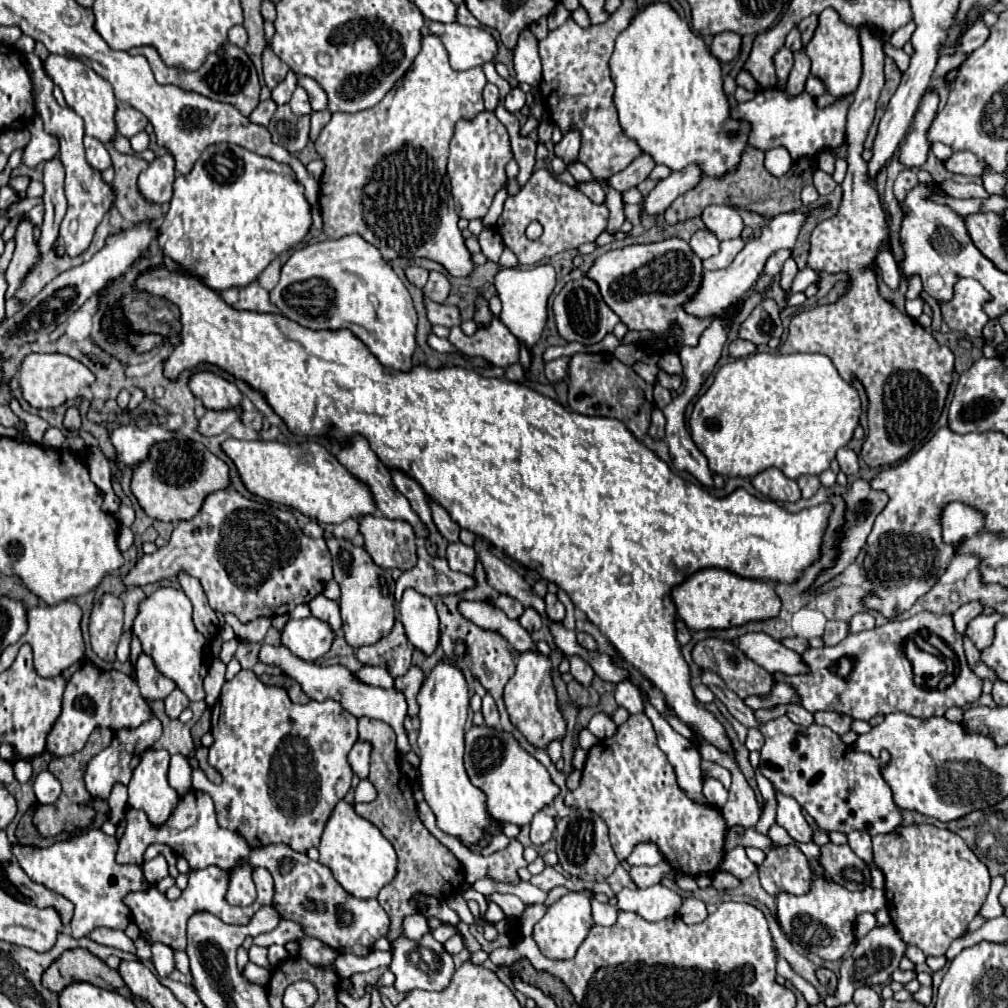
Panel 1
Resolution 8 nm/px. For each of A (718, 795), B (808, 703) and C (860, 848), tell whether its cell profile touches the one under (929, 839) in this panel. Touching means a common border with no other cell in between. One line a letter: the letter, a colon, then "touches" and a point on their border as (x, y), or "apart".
A: apart
B: apart
C: touches (872, 848)

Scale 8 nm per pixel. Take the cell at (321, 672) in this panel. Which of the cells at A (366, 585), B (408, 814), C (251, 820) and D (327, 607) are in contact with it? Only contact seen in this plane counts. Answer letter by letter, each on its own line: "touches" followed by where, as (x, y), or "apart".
A: apart
B: touches (389, 726)
C: touches (339, 704)
D: apart

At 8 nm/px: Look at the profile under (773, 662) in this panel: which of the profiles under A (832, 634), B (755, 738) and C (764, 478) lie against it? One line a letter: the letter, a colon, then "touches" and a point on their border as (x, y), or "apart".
A: apart
B: apart
C: apart

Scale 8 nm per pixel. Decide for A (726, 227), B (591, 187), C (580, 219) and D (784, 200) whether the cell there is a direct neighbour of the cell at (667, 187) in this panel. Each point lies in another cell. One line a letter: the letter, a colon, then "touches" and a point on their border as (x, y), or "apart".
A: apart
B: apart
C: apart
D: touches (683, 193)

